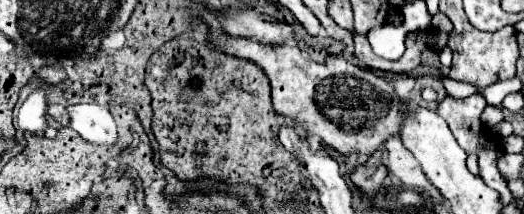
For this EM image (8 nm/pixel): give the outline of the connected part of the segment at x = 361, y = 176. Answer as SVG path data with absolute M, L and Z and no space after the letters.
M363 164L357 170L353 170L351 180L361 188L363 194L367 194L367 198L371 198L383 188L385 176L387 176L387 168L383 164L377 164L377 166Z

